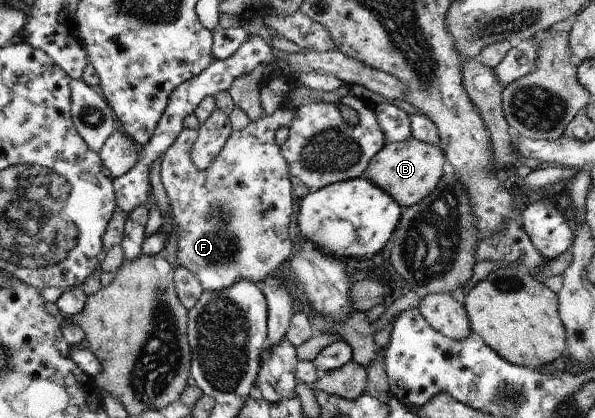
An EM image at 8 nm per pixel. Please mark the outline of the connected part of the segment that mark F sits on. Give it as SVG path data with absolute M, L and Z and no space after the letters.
M282 106L273 115L251 121L247 128L239 132L233 131L209 169L199 169L191 157L191 151L198 140L198 129L184 128L162 156L160 174L169 196L170 223L177 228L178 262L197 276L202 289L207 292L229 288L237 280L251 280L262 286L267 276L275 276L275 272L279 272L279 268L291 260L293 244L289 238L289 216L293 214L293 198L288 162L285 162L286 157L279 152L279 146L275 146L275 132L279 128L289 128L295 116L293 112L293 108Z

